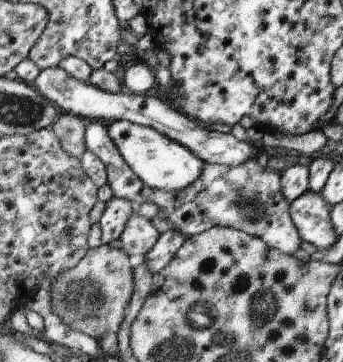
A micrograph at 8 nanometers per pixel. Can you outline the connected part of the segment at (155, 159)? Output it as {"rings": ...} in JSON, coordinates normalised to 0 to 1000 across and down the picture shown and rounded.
{"rings":[[[327,334],[318,365],[321,381],[332,387],[353,431],[367,436],[367,448],[379,453],[391,481],[399,481],[423,514],[484,530],[519,530],[519,525],[560,514],[560,503],[571,503],[577,492],[589,492],[601,448],[563,425],[548,406],[487,381],[449,354],[397,345],[373,334]]]}

